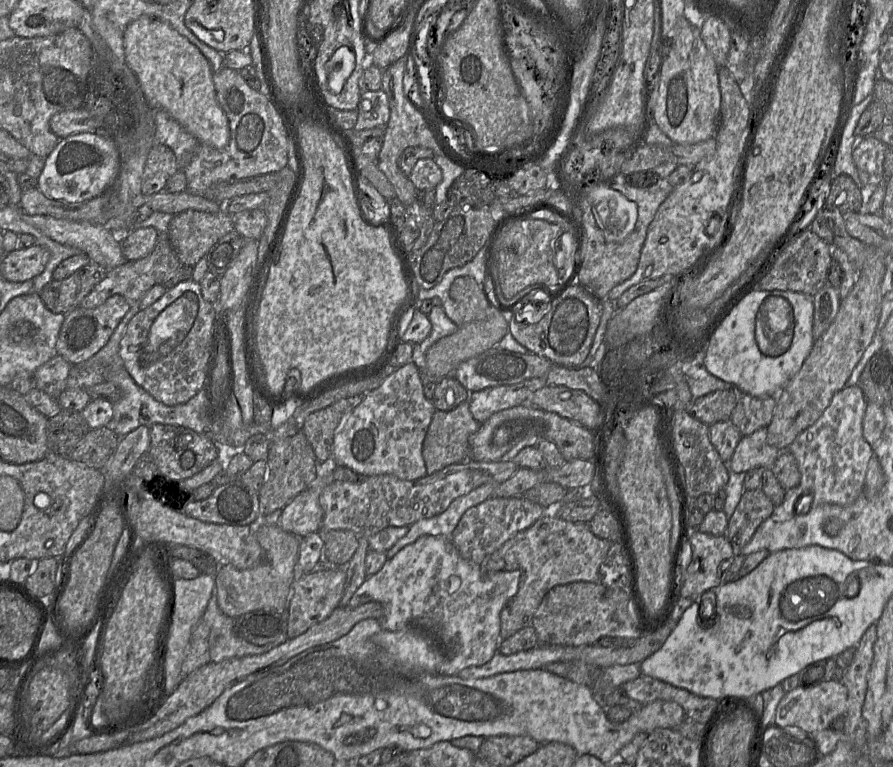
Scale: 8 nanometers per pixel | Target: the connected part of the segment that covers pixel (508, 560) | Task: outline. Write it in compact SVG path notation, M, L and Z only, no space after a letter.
M547 513L488 555L480 565L485 573L516 570L521 573L517 593L500 613L501 639L532 626L533 616L543 597L554 586L578 581L600 583L599 567L611 544L594 535L586 523L566 521L553 513Z

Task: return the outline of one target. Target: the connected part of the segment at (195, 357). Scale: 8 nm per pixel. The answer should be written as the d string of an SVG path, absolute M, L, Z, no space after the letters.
M189 279L167 289L160 299L139 311L128 323L119 349L126 370L139 386L158 401L170 406L186 403L201 389L204 390L210 345L215 341L217 319L218 308L204 299L200 283Z

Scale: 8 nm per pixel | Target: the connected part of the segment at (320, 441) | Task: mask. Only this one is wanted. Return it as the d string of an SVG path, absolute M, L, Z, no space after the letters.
M360 393L342 398L306 418L301 431L311 444L318 463L330 464L336 428L341 420L365 399L366 395Z

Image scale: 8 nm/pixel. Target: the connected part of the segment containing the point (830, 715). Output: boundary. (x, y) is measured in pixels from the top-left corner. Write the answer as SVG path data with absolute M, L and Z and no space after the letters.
M829 681L818 687L798 687L786 692L776 709L775 724L781 728L798 726L806 733L829 729L838 717L845 716L848 708L848 690L841 681Z

